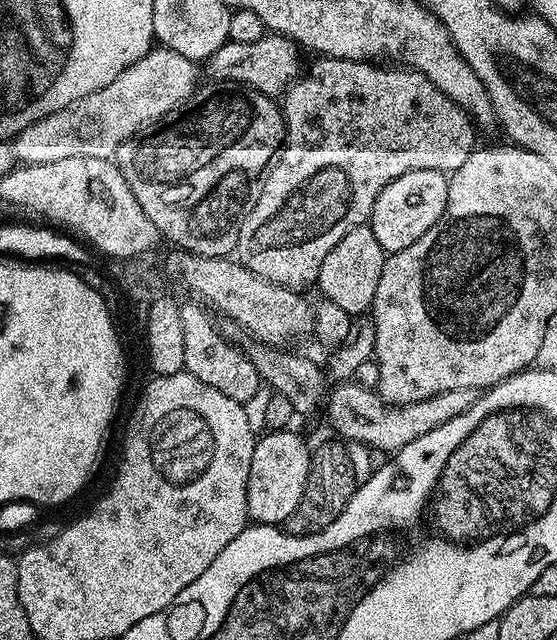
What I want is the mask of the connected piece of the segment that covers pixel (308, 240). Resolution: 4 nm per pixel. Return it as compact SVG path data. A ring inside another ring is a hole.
M316 57L313 60L312 68L309 71L307 68L306 73L301 74L300 78L282 96L284 142L278 152L278 158L271 164L270 170L263 180L260 196L254 209L250 209L250 213L242 221L234 252L238 262L246 269L250 269L250 273L254 273L260 279L289 287L291 291L298 292L303 292L304 287L313 286L316 283L318 273L322 269L322 261L326 261L326 253L330 249L334 249L334 245L338 245L338 241L342 241L342 237L346 237L346 233L350 233L350 229L365 226L371 220L374 201L378 201L378 193L382 193L382 189L386 189L386 185L390 185L390 181L394 181L398 177L402 177L402 173L414 169L434 169L445 173L457 171L466 161L466 157L470 157L470 153L477 150L478 147L478 142L476 143L478 128L472 122L472 118L457 103L450 101L450 97L446 97L446 93L442 93L442 89L438 89L438 85L431 83L422 73L418 73L410 67L381 65L376 61L362 59Z

